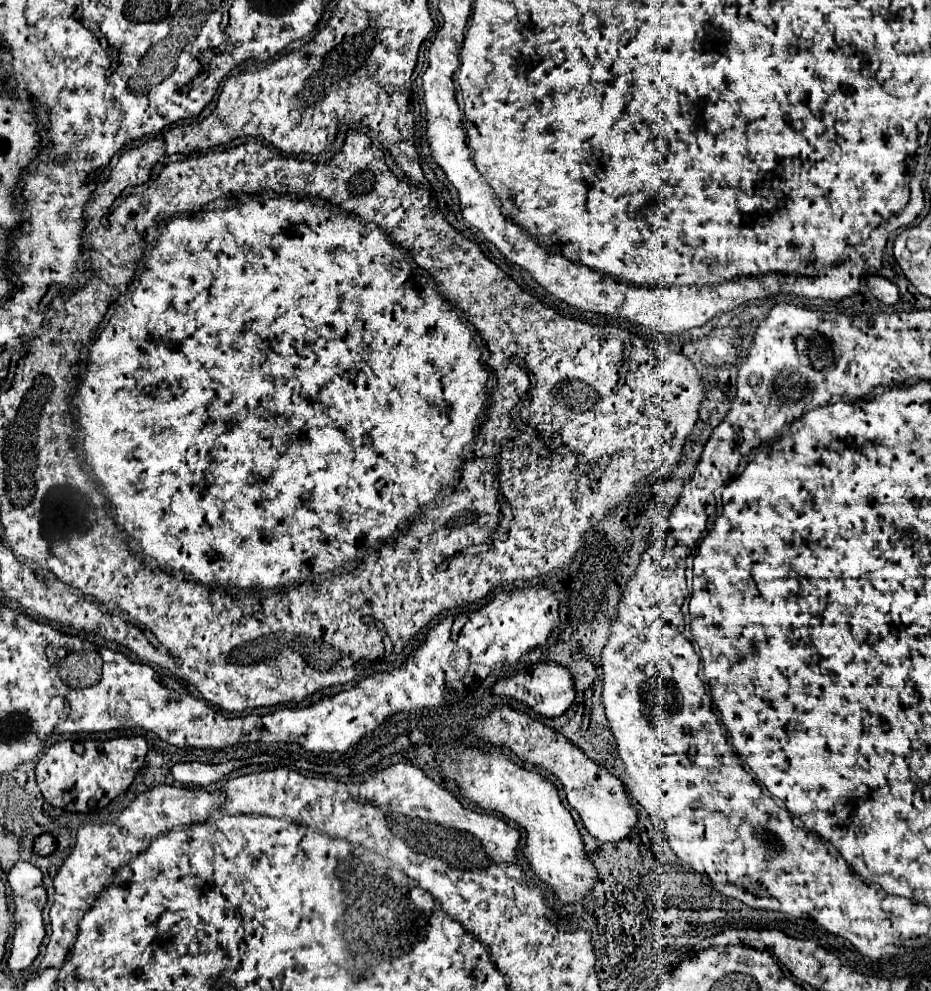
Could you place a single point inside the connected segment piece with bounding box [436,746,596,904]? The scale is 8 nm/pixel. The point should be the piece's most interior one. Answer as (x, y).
(554, 848)

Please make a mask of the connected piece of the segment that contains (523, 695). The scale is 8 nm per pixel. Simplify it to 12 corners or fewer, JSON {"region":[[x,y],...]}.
{"region":[[554,662],[498,680],[492,694],[558,718],[574,700]]}

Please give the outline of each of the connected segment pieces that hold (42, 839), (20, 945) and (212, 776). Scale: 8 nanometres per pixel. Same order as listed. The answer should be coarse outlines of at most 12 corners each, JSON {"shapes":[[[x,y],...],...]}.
{"shapes":[[[42,834],[34,842],[38,856],[50,856],[56,850],[56,840]],[[8,872],[14,900],[10,972],[26,970],[44,938],[42,872]],[[182,762],[172,776],[182,786],[208,786],[242,766]]]}

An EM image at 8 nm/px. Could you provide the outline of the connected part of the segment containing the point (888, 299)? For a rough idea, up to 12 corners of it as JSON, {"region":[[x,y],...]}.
{"region":[[868,276],[868,286],[880,302],[900,300],[896,284],[882,276]]}

